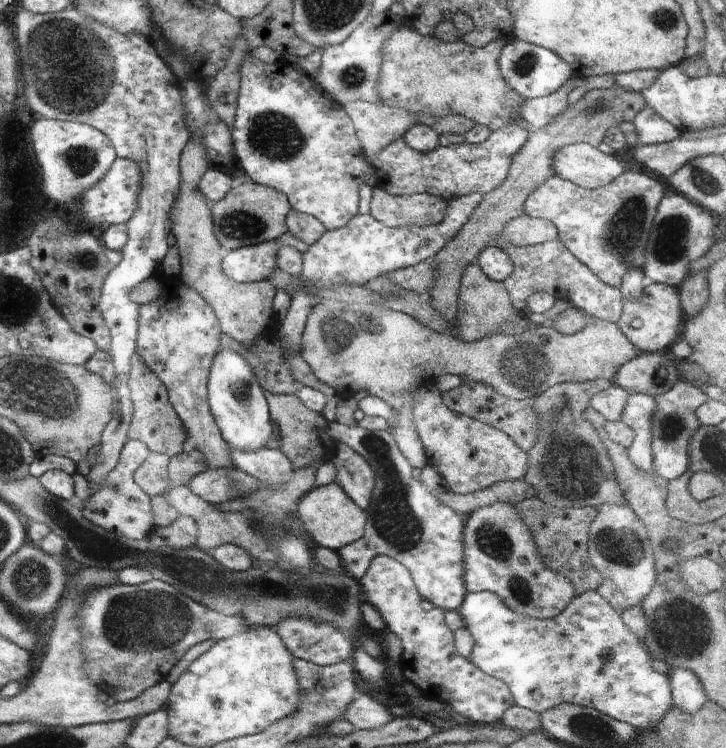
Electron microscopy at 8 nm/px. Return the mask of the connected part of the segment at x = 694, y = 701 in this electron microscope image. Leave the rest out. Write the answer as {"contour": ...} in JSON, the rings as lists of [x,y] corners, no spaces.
{"contour":[[[686,668],[674,670],[674,674],[670,678],[670,686],[674,709],[696,714],[707,700],[704,688],[700,684],[700,678]]]}

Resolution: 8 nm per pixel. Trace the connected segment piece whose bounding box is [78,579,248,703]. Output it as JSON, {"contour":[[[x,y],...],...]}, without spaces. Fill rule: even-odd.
{"contour":[[[158,579],[140,586],[120,583],[88,592],[78,612],[84,632],[80,648],[84,650],[85,674],[112,702],[129,701],[164,680],[171,667],[198,642],[240,636],[248,629],[240,615],[227,616],[206,608]]]}

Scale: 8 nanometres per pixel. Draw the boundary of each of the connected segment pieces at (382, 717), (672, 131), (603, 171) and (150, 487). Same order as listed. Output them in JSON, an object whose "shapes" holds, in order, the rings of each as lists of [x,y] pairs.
{"shapes":[[[[357,690],[354,702],[348,706],[344,718],[354,726],[355,730],[378,730],[392,719],[389,706],[373,699],[367,690]]],[[[644,106],[633,120],[640,144],[665,143],[677,139],[682,134],[650,106]]],[[[586,142],[568,144],[554,156],[556,176],[588,189],[614,180],[626,169],[616,155],[604,154],[596,145]]],[[[151,452],[148,458],[134,471],[134,482],[148,496],[165,494],[172,485],[168,482],[168,465],[170,457],[165,454]]]]}

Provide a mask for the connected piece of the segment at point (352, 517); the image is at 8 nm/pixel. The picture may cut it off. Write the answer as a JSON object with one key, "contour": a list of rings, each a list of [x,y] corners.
{"contour":[[[330,483],[315,486],[299,499],[296,516],[302,523],[302,528],[310,532],[314,544],[337,551],[343,546],[356,542],[364,536],[366,513],[338,486]]]}

